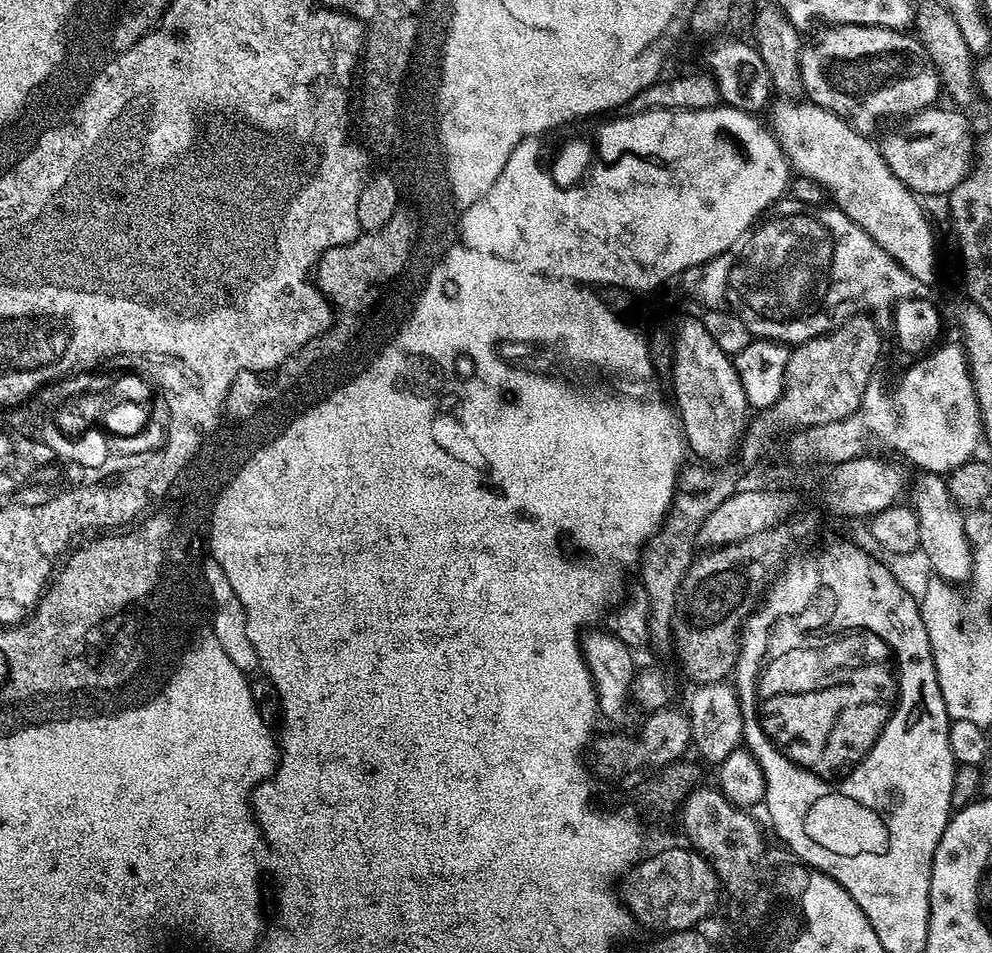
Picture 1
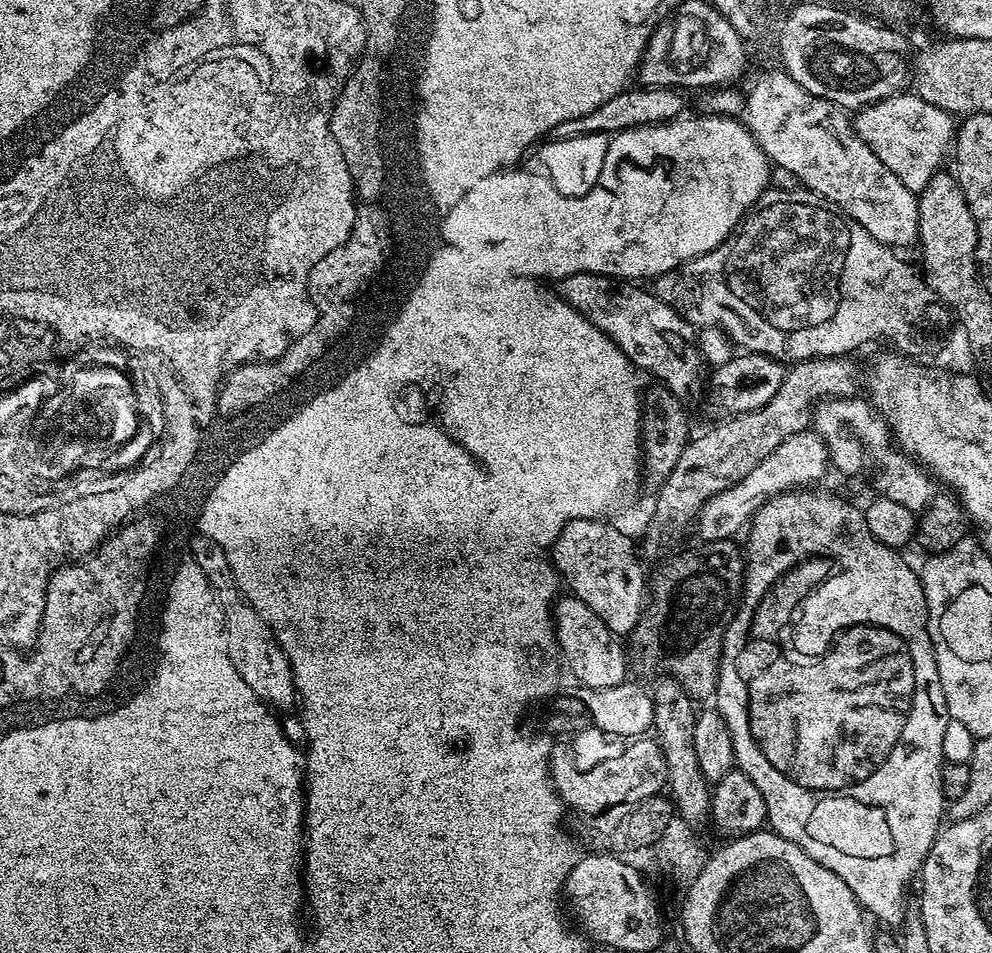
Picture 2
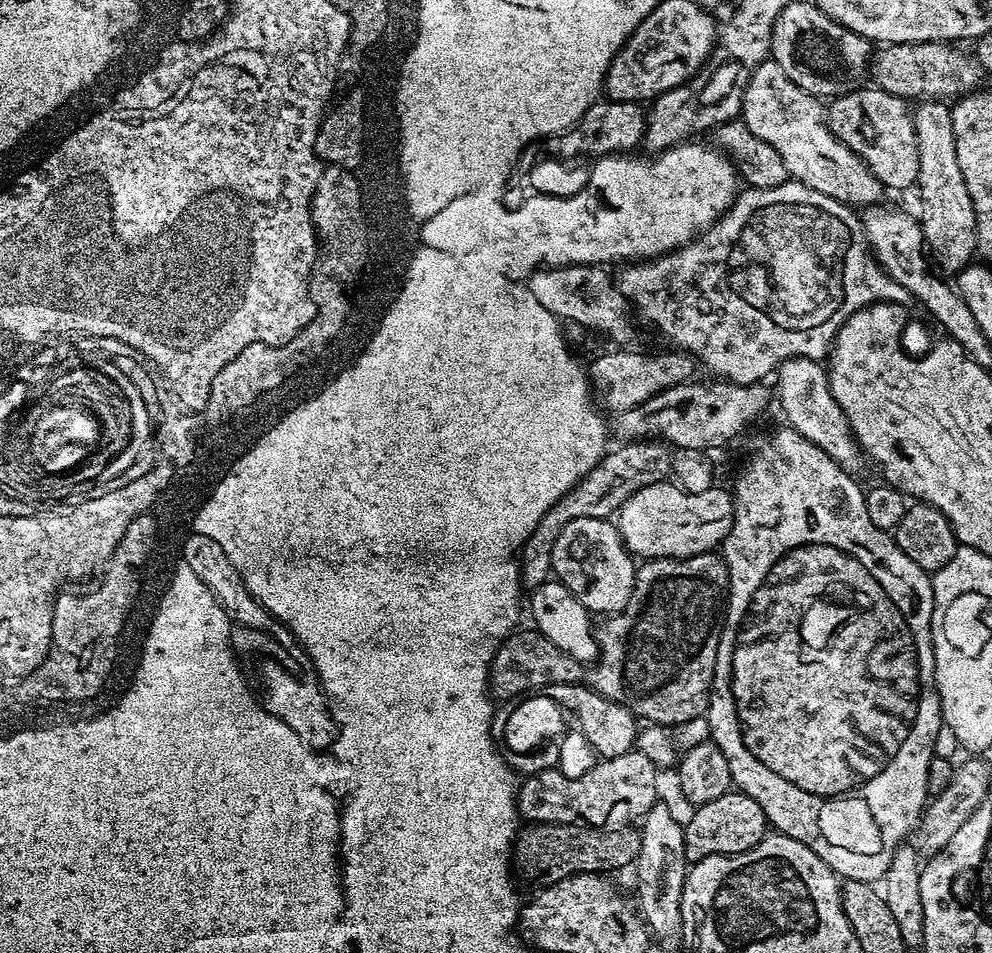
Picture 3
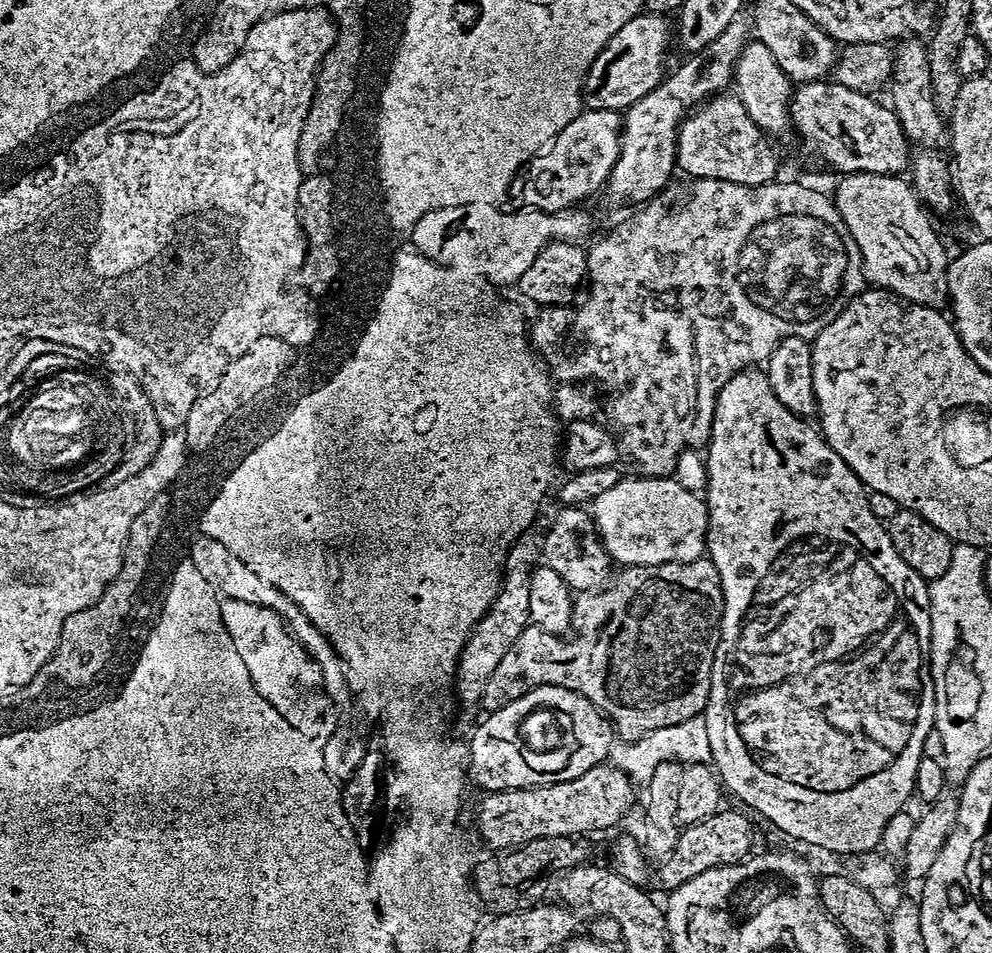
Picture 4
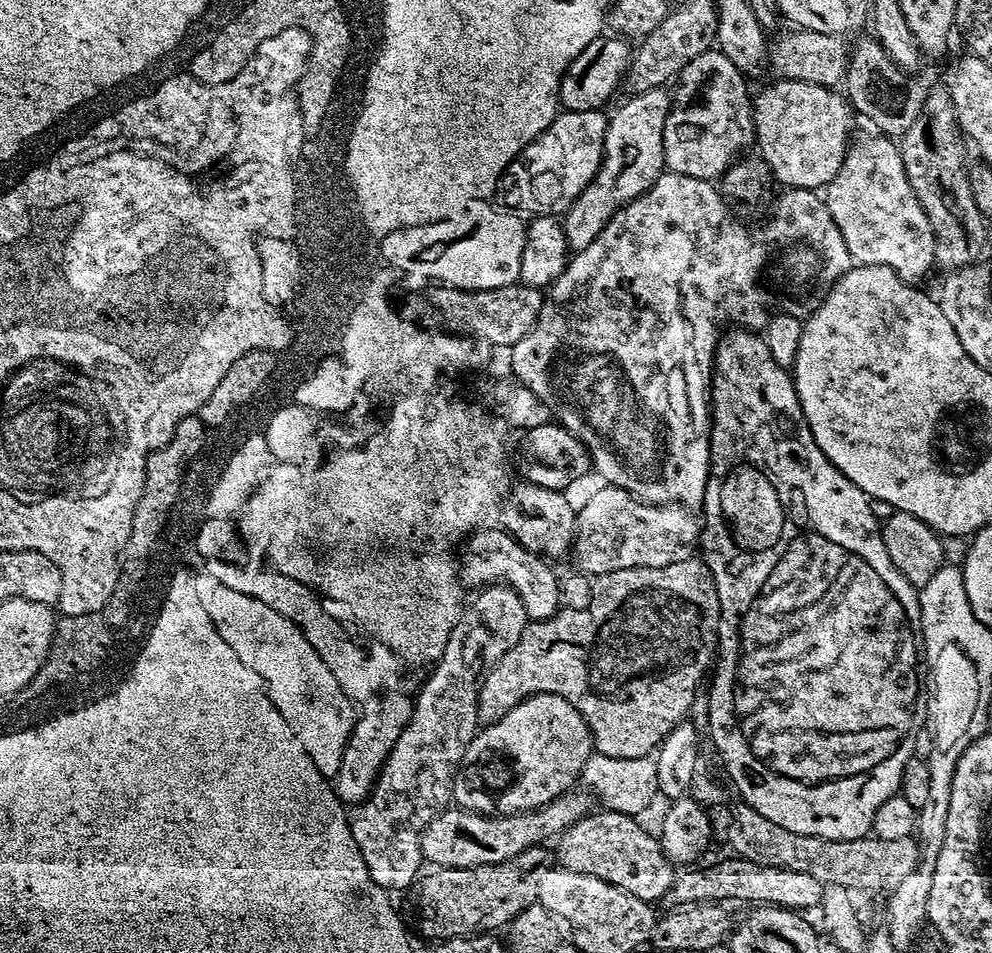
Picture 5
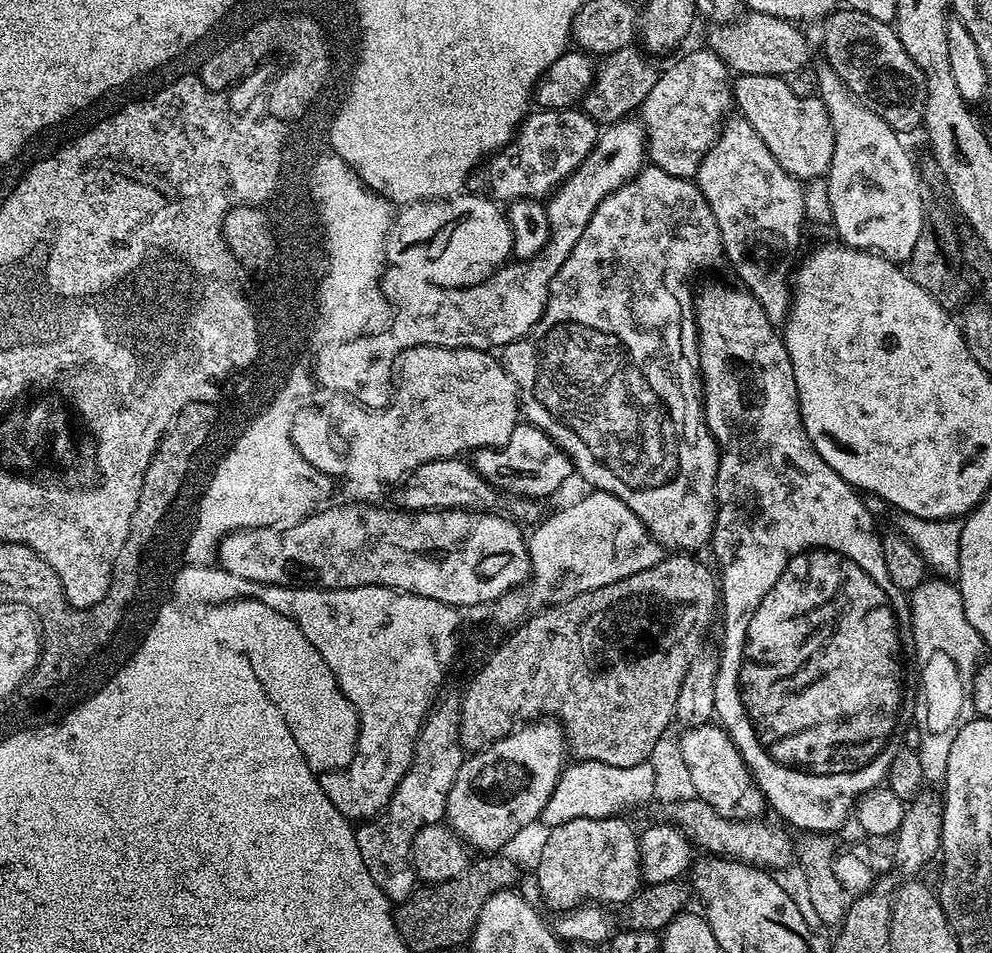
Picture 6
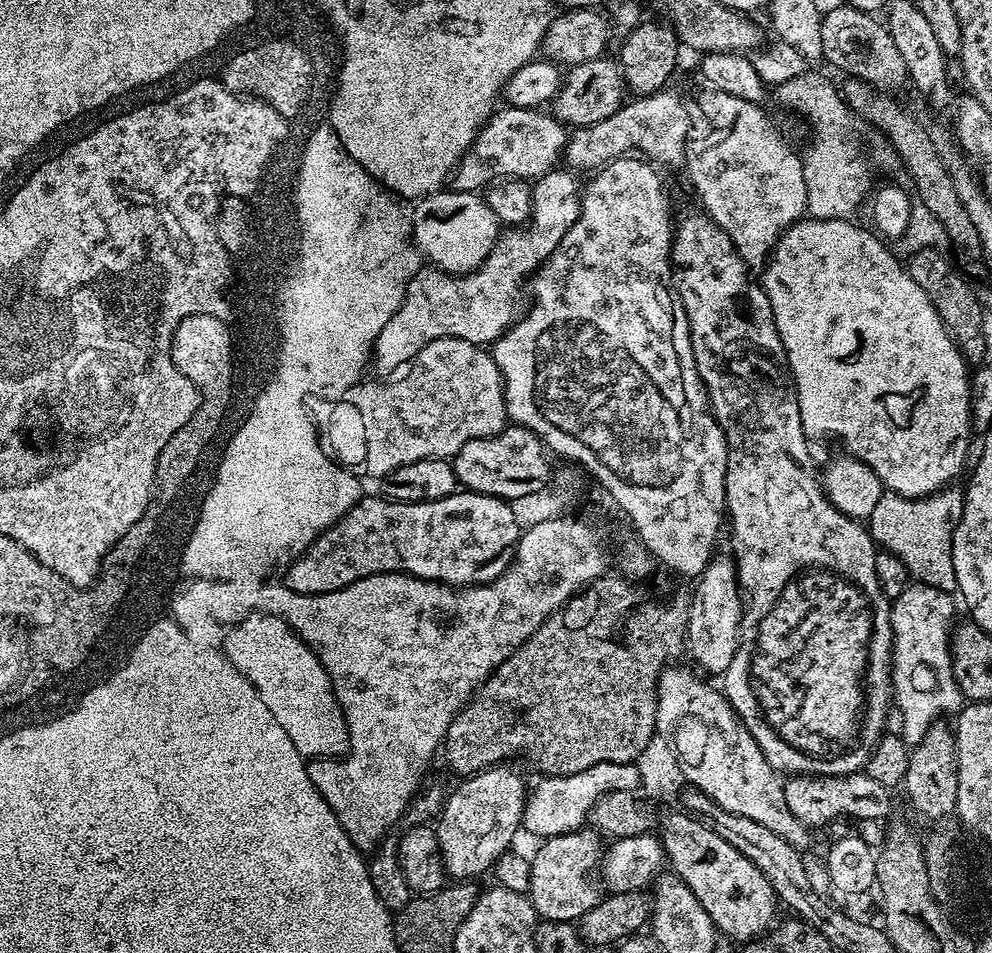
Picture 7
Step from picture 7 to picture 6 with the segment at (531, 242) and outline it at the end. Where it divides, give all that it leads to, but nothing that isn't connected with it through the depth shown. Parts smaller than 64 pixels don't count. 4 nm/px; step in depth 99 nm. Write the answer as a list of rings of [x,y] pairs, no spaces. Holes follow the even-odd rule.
[[[625,118],[617,124],[607,125],[597,135],[596,145],[590,154],[574,170],[564,183],[547,197],[548,221],[550,222],[550,238],[546,246],[534,258],[529,260],[513,259],[496,269],[493,276],[487,276],[482,282],[471,284],[468,288],[443,288],[423,280],[415,274],[404,276],[405,269],[397,266],[394,272],[386,275],[387,297],[395,302],[402,302],[402,318],[418,318],[418,344],[420,346],[442,346],[443,348],[482,348],[485,350],[503,350],[515,340],[520,340],[532,331],[532,327],[542,318],[548,301],[550,282],[558,270],[562,270],[562,262],[570,258],[570,250],[582,238],[582,230],[594,218],[594,210],[607,196],[614,194],[628,180],[634,179],[646,164],[645,127],[639,119]]]

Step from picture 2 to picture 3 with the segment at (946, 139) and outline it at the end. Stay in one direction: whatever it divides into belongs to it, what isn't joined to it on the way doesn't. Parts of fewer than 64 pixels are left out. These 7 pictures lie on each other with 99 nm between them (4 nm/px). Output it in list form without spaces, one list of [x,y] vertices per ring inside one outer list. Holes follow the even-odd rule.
[[[875,86],[864,87],[857,87],[855,92],[847,92],[845,96],[837,96],[827,105],[828,128],[842,143],[850,146],[850,150],[854,150],[858,158],[862,158],[864,165],[875,174],[885,189],[911,189],[918,178],[918,138],[912,121],[913,109],[909,101],[903,100],[901,96],[895,96]]]

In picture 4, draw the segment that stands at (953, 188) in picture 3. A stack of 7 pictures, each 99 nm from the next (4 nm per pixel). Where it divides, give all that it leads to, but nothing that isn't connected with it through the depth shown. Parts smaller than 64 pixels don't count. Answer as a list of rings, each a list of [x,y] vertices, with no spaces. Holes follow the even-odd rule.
[[[904,38],[895,45],[892,54],[892,100],[890,107],[896,113],[909,141],[920,146],[936,146],[939,140],[946,136],[946,120],[942,110],[934,102],[934,90],[930,86],[930,66],[928,65],[928,50],[923,39]]]

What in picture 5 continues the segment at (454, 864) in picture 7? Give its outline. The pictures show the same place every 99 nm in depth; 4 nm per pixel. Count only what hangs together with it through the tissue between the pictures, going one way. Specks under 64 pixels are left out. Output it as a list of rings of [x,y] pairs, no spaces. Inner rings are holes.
[[[558,694],[531,696],[498,722],[477,731],[454,778],[452,799],[466,811],[483,816],[535,812],[577,787],[586,750],[591,748],[592,731],[566,698]]]

